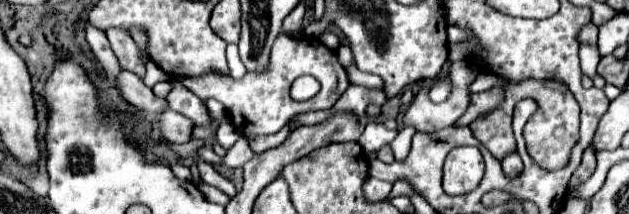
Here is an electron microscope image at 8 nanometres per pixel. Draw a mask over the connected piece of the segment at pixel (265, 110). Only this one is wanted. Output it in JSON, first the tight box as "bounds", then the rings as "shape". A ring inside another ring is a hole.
{"bounds":[182,35,350,135],"shape":[[[280,35],[274,41],[270,57],[270,65],[262,73],[246,73],[242,79],[232,79],[230,75],[218,77],[216,73],[208,73],[197,77],[183,77],[182,84],[202,100],[220,101],[230,111],[230,121],[242,135],[278,133],[294,115],[330,109],[350,85],[346,69],[338,62],[336,53],[316,39],[294,41],[288,35]],[[300,75],[312,75],[322,83],[322,89],[318,91],[316,99],[296,103],[290,97],[290,85]]]}

